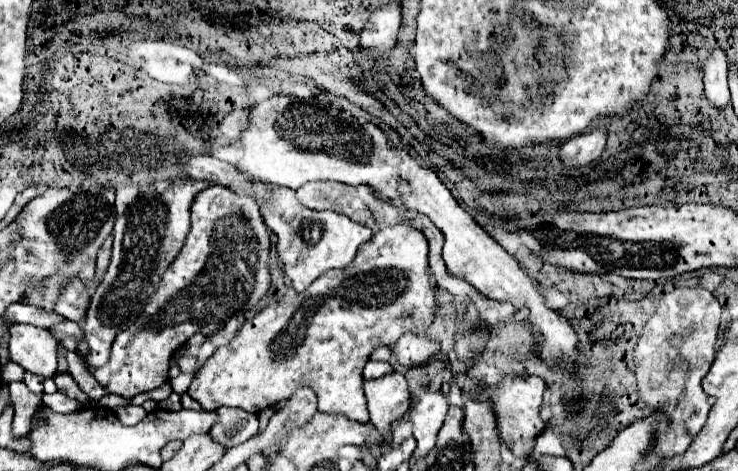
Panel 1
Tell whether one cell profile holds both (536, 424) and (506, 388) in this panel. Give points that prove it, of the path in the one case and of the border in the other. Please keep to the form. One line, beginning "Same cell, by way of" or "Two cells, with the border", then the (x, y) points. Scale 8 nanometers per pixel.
Same cell, by way of (537, 423)

